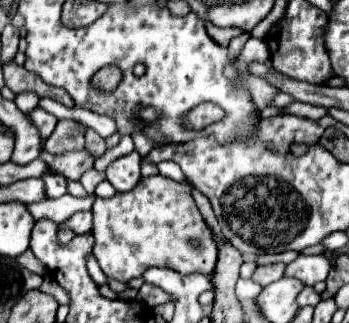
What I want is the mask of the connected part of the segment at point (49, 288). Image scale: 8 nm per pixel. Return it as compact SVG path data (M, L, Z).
M46 274L46 280L42 282L40 292L54 296L60 304L68 304L68 294L66 294L66 292L64 292L64 288L54 280L54 276L52 276L52 274Z

